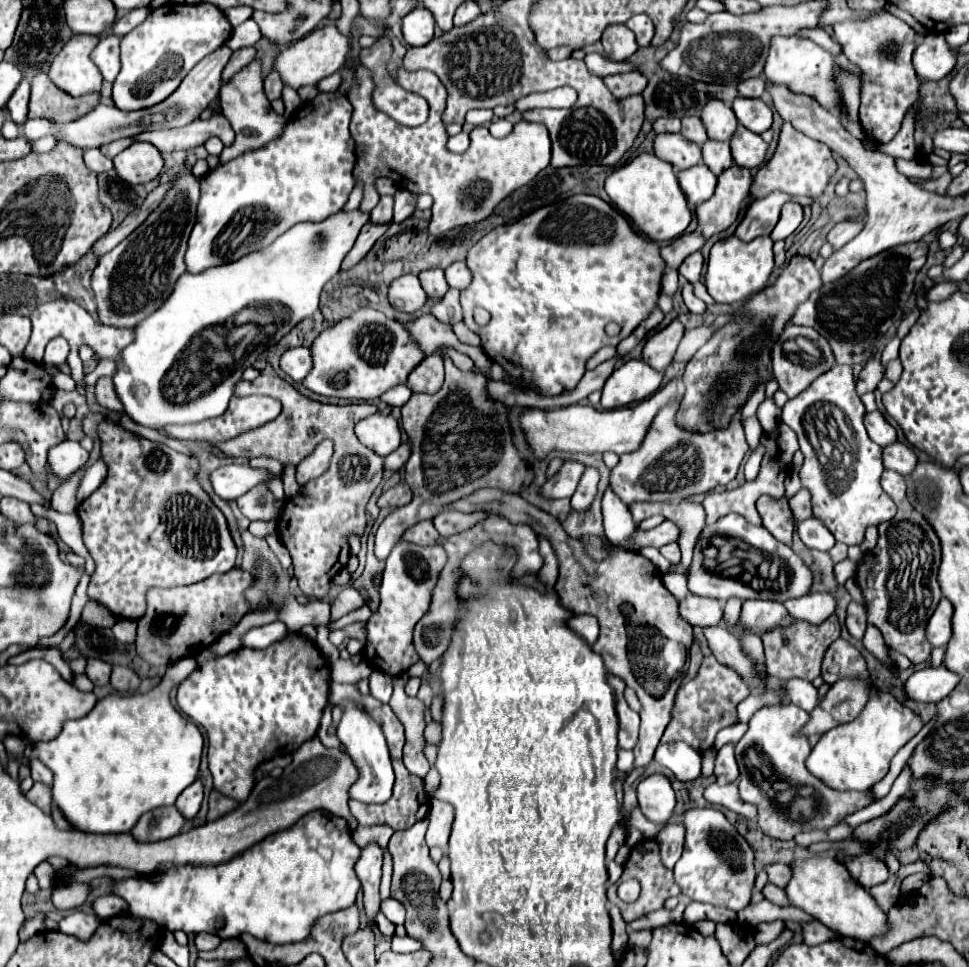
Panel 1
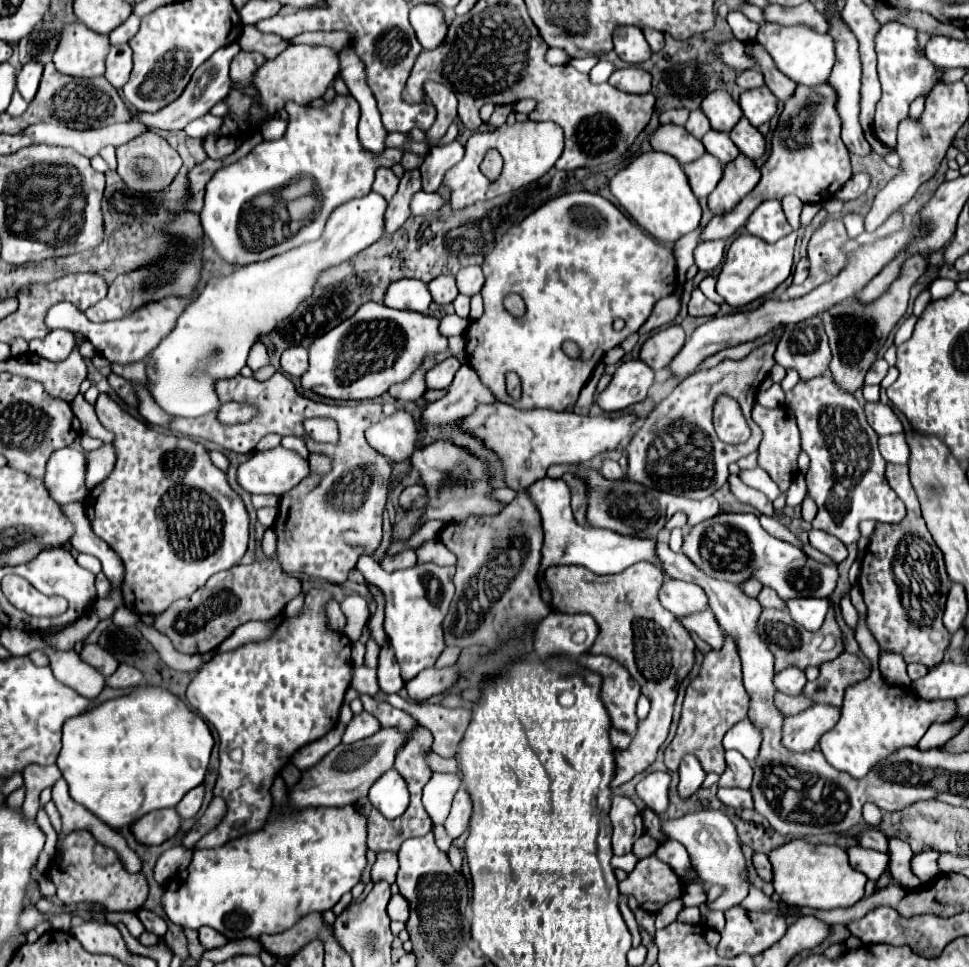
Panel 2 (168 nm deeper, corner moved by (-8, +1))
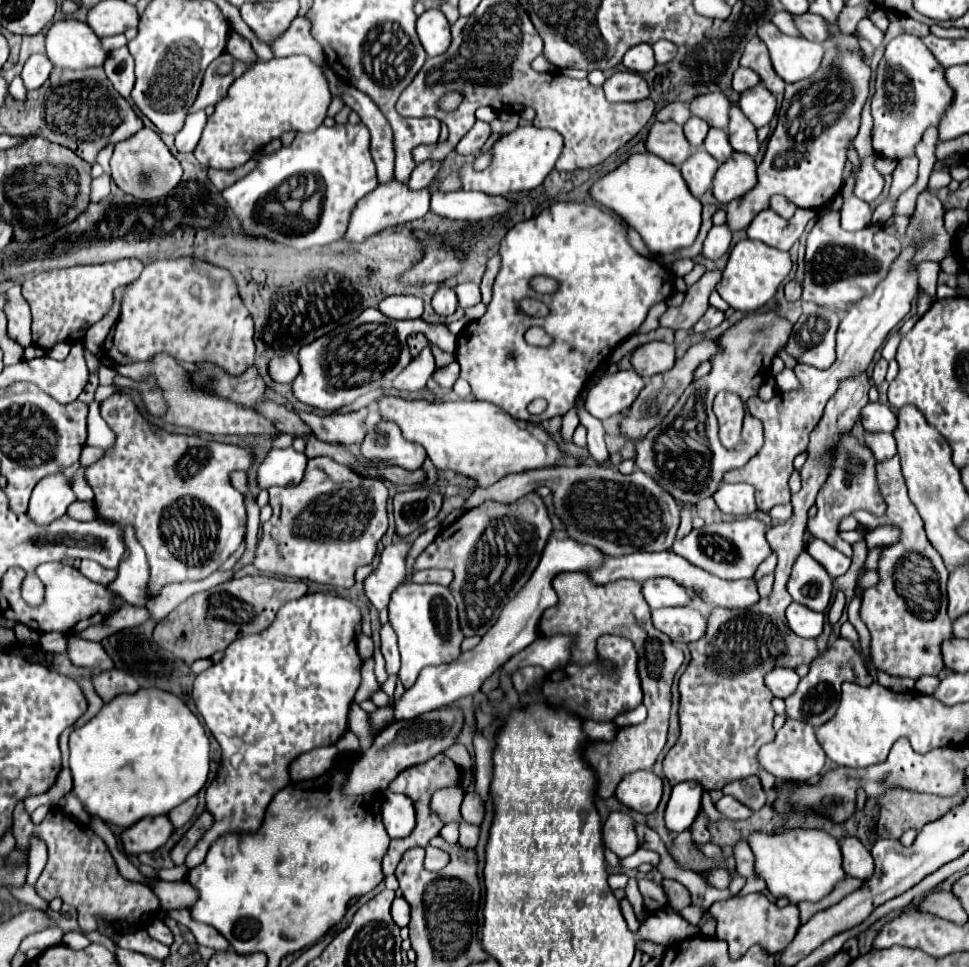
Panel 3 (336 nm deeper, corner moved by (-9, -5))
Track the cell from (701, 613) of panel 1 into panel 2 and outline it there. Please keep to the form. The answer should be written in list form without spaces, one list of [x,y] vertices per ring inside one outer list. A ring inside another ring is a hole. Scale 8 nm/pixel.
[[[676,579],[664,581],[660,589],[660,601],[676,617],[688,617],[692,613],[702,613],[710,609],[704,589],[700,589],[694,583],[676,581]]]

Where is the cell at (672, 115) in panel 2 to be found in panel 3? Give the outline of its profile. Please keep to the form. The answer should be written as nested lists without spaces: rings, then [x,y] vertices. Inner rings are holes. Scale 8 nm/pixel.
[[[667,103],[657,115],[657,121],[675,121],[679,125],[683,125],[687,119],[691,117],[691,111],[685,103]]]

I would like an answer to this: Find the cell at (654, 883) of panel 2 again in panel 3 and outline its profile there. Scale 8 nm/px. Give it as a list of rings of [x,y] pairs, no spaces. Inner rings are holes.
[[[641,879],[641,881],[639,881],[639,891],[641,891],[641,895],[643,895],[645,911],[647,911],[647,913],[655,913],[655,911],[659,911],[659,909],[663,909],[663,907],[667,905],[665,891],[661,889],[659,883]]]

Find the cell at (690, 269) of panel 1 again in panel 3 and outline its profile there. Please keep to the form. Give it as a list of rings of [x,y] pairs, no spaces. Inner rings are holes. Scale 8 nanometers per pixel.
[[[713,225],[705,243],[703,243],[703,253],[707,259],[715,261],[721,257],[731,245],[731,231],[727,225]]]

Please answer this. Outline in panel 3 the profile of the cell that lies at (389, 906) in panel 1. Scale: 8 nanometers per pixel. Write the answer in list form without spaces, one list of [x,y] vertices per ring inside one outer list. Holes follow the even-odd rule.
[[[397,897],[393,901],[393,907],[391,907],[391,915],[393,915],[393,921],[399,925],[399,927],[407,927],[409,923],[409,903],[403,899],[403,897]]]

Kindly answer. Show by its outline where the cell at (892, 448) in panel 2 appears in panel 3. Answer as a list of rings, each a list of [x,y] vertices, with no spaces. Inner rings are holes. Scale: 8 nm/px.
[[[865,433],[865,445],[871,449],[875,461],[891,459],[897,453],[897,445],[891,433]]]

